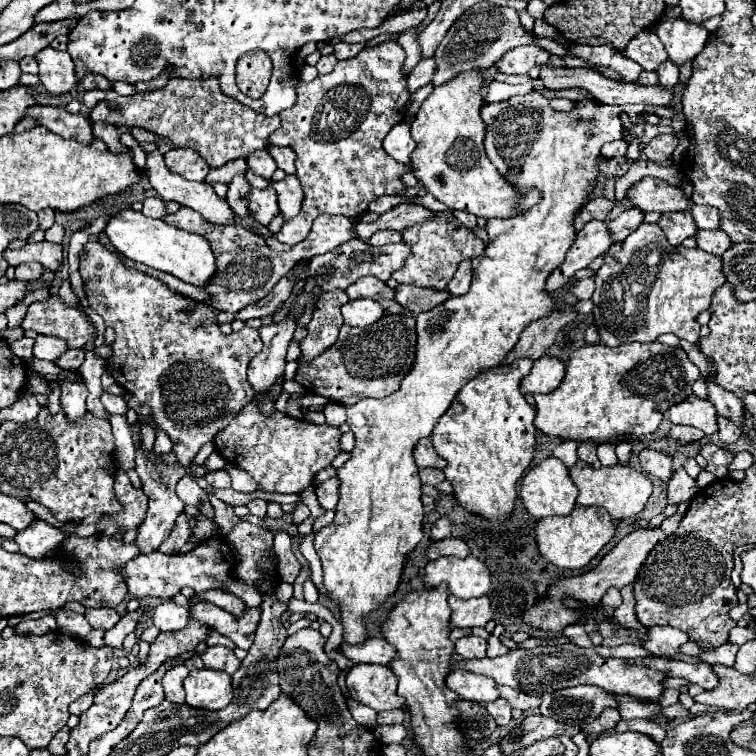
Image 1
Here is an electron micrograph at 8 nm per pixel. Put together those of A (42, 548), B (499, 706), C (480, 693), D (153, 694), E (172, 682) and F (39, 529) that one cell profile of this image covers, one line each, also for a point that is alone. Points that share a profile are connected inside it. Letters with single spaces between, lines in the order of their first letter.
A F
B
C
D
E

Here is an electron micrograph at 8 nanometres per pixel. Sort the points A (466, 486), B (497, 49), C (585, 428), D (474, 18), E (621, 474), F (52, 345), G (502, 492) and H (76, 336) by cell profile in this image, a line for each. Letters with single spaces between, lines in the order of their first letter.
A G
B D
C
E
F
H

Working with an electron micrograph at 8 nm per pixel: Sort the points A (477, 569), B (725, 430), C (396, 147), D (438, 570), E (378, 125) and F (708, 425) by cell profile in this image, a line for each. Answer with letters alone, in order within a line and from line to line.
A D
B
C
E
F

